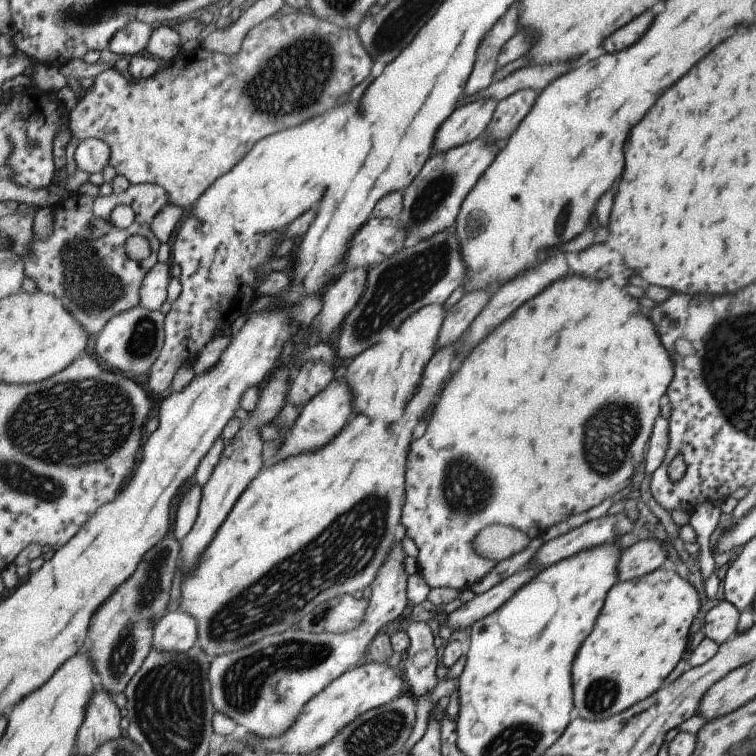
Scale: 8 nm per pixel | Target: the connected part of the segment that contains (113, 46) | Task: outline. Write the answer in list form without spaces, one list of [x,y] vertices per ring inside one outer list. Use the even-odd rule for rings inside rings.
[[[145,21],[130,22],[114,36],[108,49],[125,58],[135,56],[134,54],[139,54],[143,48],[148,48],[152,30],[153,27]]]

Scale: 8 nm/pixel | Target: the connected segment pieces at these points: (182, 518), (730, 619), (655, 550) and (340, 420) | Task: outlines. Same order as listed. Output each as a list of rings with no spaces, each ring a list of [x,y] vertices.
[[[196,482],[180,498],[173,529],[174,536],[178,541],[182,542],[187,534],[193,530],[200,513],[203,495],[204,487]]]
[[[719,600],[719,603],[705,614],[701,628],[704,636],[722,645],[735,634],[739,614],[740,612],[732,604]]]
[[[659,538],[637,541],[622,552],[618,566],[620,581],[633,580],[669,565],[667,550]]]
[[[332,382],[313,401],[304,406],[298,419],[294,422],[292,429],[286,434],[280,446],[280,451],[276,454],[274,463],[287,460],[297,455],[313,453],[313,450],[325,448],[347,426],[351,412],[353,412],[353,396],[351,396],[349,386],[345,382]]]

